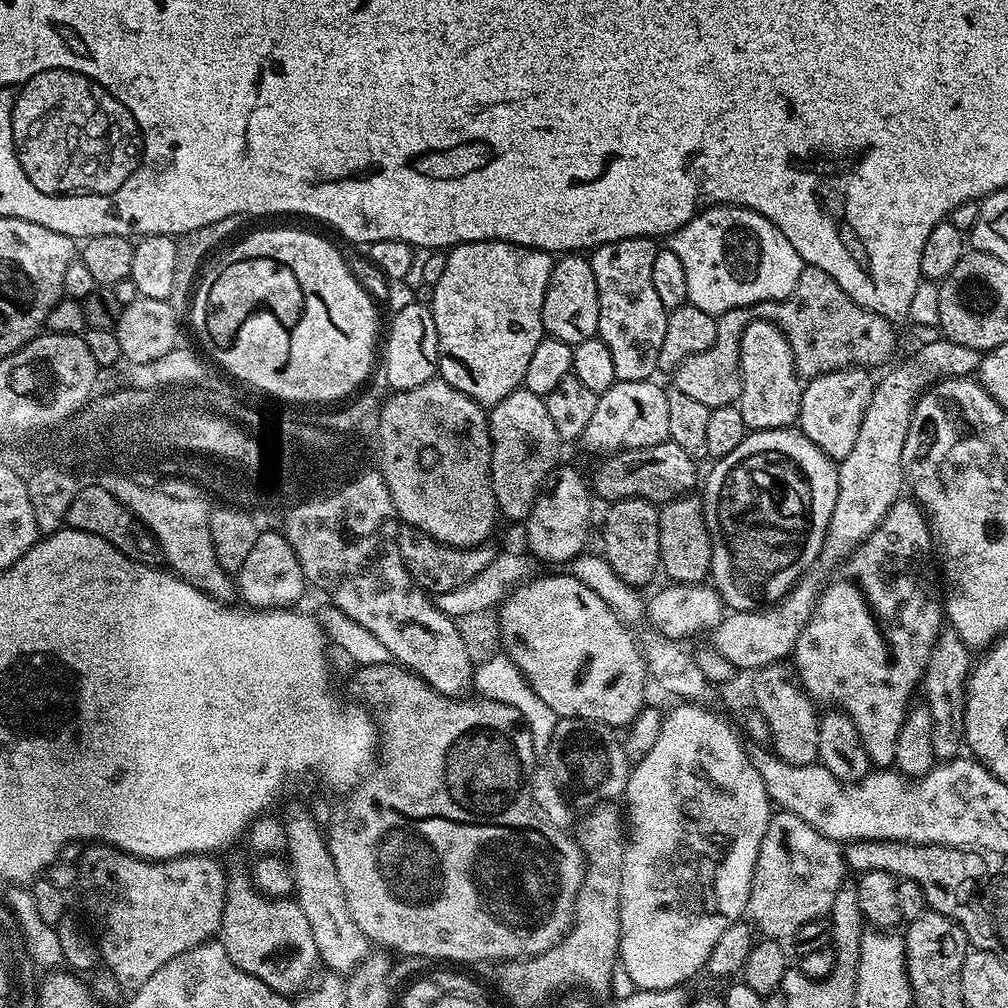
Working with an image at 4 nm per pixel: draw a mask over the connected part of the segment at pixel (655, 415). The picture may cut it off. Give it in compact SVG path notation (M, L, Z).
M655 379L642 382L617 380L614 386L610 386L610 390L600 393L598 407L594 409L590 423L579 438L579 443L584 444L585 450L611 454L665 443L670 430L666 391L656 383Z

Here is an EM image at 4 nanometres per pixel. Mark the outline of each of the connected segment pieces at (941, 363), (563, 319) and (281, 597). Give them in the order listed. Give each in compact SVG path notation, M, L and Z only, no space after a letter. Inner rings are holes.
M943 338L929 344L920 344L917 349L917 352L905 364L900 364L897 368L889 367L887 369L889 372L881 380L879 377L875 381L870 394L870 406L866 406L866 414L862 414L862 427L858 429L858 442L854 442L854 450L850 450L850 454L846 454L846 458L838 464L840 469L838 502L834 502L834 514L830 518L824 545L815 564L776 604L769 604L768 607L761 608L759 612L729 611L724 621L717 628L711 629L710 647L718 650L718 654L722 654L722 658L726 658L738 670L744 670L744 668L759 670L765 668L767 664L778 664L785 658L791 657L792 650L798 642L798 634L802 634L810 614L816 609L816 604L820 601L820 593L824 591L824 585L828 583L834 569L877 528L884 515L890 510L890 506L894 506L894 502L901 499L900 484L902 488L906 480L902 450L906 446L906 434L910 430L913 406L920 399L921 394L933 384L945 378L971 377L979 369L982 355L978 350Z
M564 254L553 263L546 298L542 302L544 331L551 339L570 345L586 342L597 335L598 286L594 286L592 261L584 254Z
M273 530L262 533L246 554L246 562L234 574L238 596L253 610L266 608L290 608L299 605L306 587L304 571L283 531ZM244 599L244 600L243 600Z

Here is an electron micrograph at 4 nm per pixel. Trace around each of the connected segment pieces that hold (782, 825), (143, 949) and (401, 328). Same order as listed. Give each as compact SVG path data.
M777 811L768 821L754 866L747 915L755 931L761 937L784 942L798 926L827 917L834 906L834 894L846 883L844 872L844 853L837 841L818 834L802 818Z
M92 842L81 851L75 867L84 908L96 923L94 936L98 941L99 959L127 990L140 988L142 982L146 982L150 974L162 970L170 958L213 939L220 931L224 895L228 892L228 886L226 872L220 869L219 862L211 855L179 856L161 862L143 860L120 848L111 848L109 844Z
M409 302L405 308L396 312L392 325L388 328L388 341L383 341L384 376L388 379L389 389L397 392L414 390L414 386L422 386L422 382L437 379L440 367L440 347L438 346L438 330L434 326L434 318L429 305Z

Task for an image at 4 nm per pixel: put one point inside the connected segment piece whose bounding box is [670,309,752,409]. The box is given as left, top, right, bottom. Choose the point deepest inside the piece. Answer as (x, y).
(713, 377)

